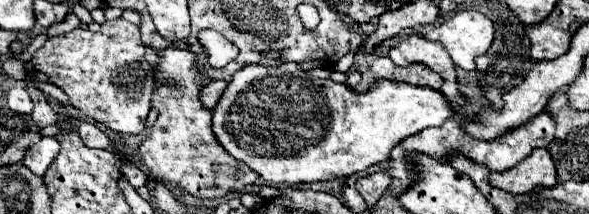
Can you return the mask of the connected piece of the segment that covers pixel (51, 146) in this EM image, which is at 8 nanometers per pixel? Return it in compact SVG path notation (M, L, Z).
M45 137L45 139L41 139L39 143L35 143L35 145L27 151L23 165L25 165L31 173L43 177L45 171L47 171L47 167L53 163L53 159L55 159L57 153L59 153L59 141L55 141L53 137Z

